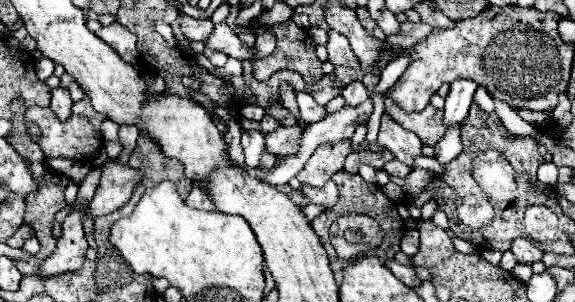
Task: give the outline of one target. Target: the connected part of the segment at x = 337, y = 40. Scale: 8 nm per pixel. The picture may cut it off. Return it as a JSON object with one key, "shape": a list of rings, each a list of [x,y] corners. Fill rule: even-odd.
{"shape":[[[329,30],[327,52],[329,52],[329,62],[333,66],[343,66],[343,68],[349,68],[353,72],[359,72],[361,70],[361,64],[357,62],[355,54],[351,52],[349,40],[343,34],[335,32],[335,30]]]}

